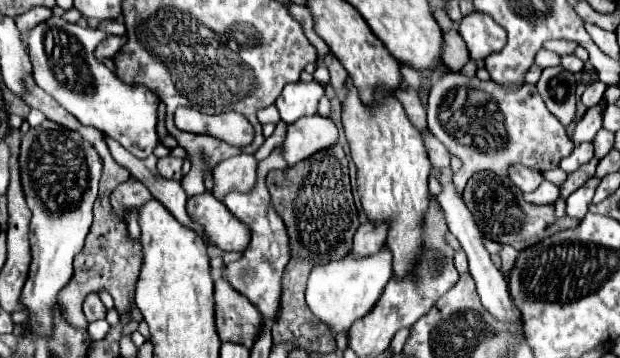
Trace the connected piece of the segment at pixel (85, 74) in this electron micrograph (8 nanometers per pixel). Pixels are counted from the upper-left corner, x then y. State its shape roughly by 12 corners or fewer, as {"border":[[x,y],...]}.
{"border":[[58,16],[26,40],[34,80],[136,158],[160,100],[94,50],[102,30]]}

